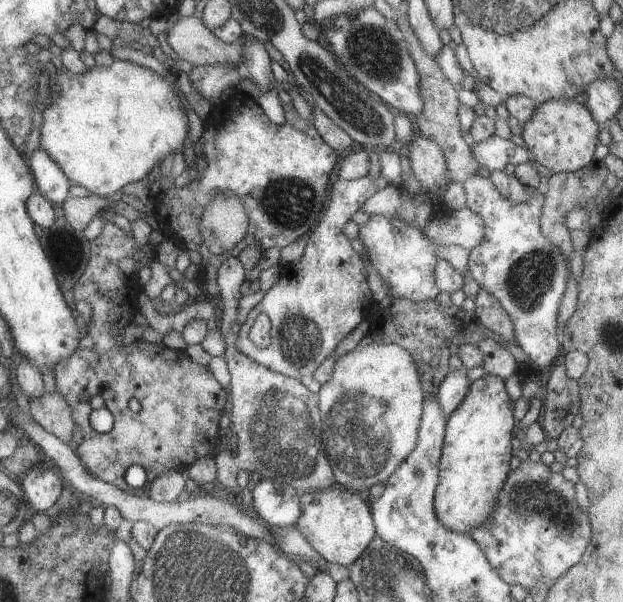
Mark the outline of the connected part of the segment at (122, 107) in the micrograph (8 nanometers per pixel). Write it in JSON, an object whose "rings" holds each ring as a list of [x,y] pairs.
{"rings":[[[114,58],[107,66],[94,65],[82,74],[70,73],[63,67],[55,70],[51,102],[42,108],[39,128],[39,148],[58,165],[70,185],[84,187],[90,194],[110,198],[128,182],[146,177],[154,164],[169,152],[182,151],[188,132],[187,119],[180,111],[185,103],[174,83],[174,75],[157,75],[128,61]]]}

